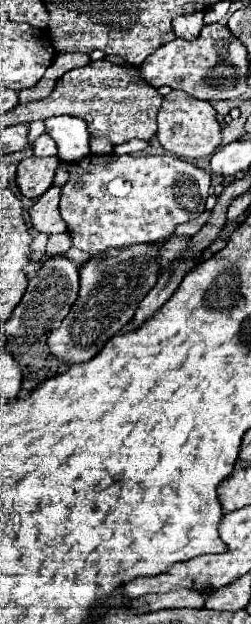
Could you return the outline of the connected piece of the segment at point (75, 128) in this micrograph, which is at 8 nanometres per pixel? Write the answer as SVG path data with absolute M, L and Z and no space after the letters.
M56 116L46 120L46 134L50 134L58 146L58 158L62 162L78 162L90 154L90 132L82 118Z

